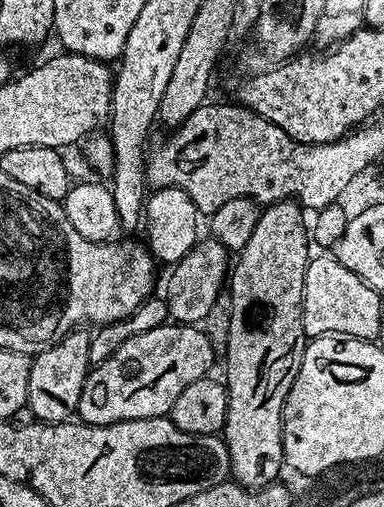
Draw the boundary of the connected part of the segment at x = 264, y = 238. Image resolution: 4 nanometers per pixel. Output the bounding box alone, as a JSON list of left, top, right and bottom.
[224,199,312,489]

